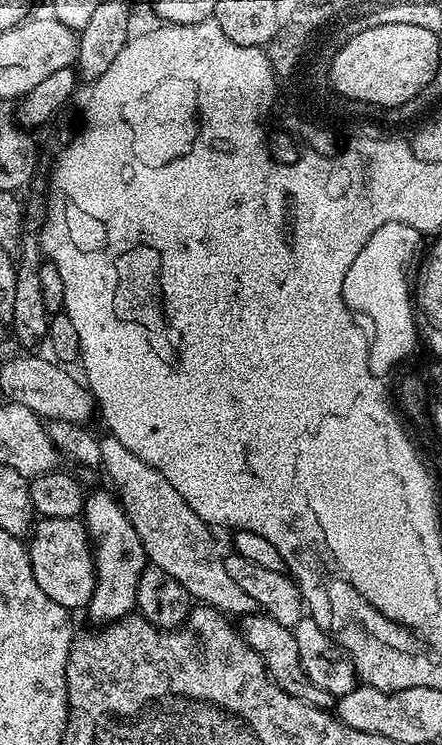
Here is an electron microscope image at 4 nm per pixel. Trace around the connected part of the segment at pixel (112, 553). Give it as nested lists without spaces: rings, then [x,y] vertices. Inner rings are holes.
[[[89,491],[84,501],[82,519],[88,527],[88,536],[92,540],[92,557],[96,559],[96,585],[88,603],[86,615],[93,620],[93,625],[113,624],[115,620],[121,620],[123,616],[133,615],[136,608],[138,578],[146,567],[144,547],[138,538],[138,530],[134,530],[130,518],[124,512],[124,505],[111,491],[109,493]]]

